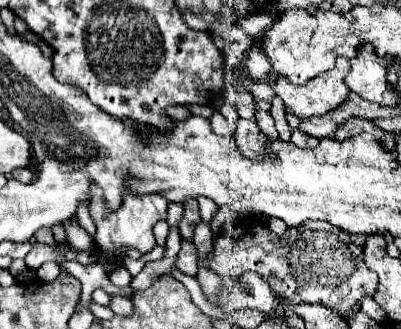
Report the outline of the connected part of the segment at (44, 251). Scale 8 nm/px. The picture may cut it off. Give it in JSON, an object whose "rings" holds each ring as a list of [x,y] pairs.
{"rings":[[[35,242],[31,252],[25,256],[25,264],[27,268],[33,268],[37,270],[43,262],[49,262],[49,260],[55,260],[57,256],[63,256],[65,252],[69,250],[67,244],[55,244],[55,246],[47,246],[47,244],[41,244],[41,242]]]}

